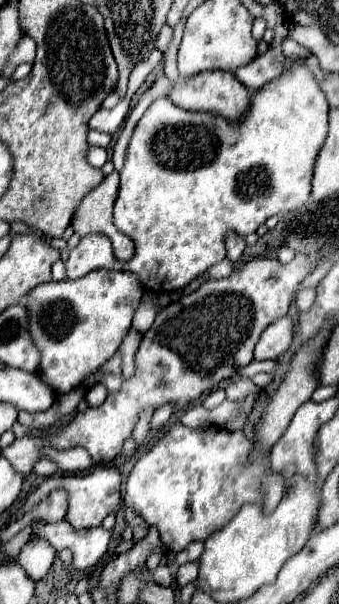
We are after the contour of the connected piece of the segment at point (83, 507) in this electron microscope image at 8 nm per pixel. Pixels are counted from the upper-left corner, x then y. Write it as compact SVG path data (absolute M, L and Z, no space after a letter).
M41 459L33 467L33 473L48 477L46 481L40 483L40 487L28 497L24 509L20 509L16 517L20 517L26 509L32 509L40 499L44 499L54 487L64 487L70 495L70 503L68 503L68 513L66 519L76 527L76 529L86 529L86 527L98 527L104 517L108 513L112 513L112 509L120 503L120 471L116 467L96 467L94 471L86 473L86 475L53 475L58 470L57 466L46 459Z

